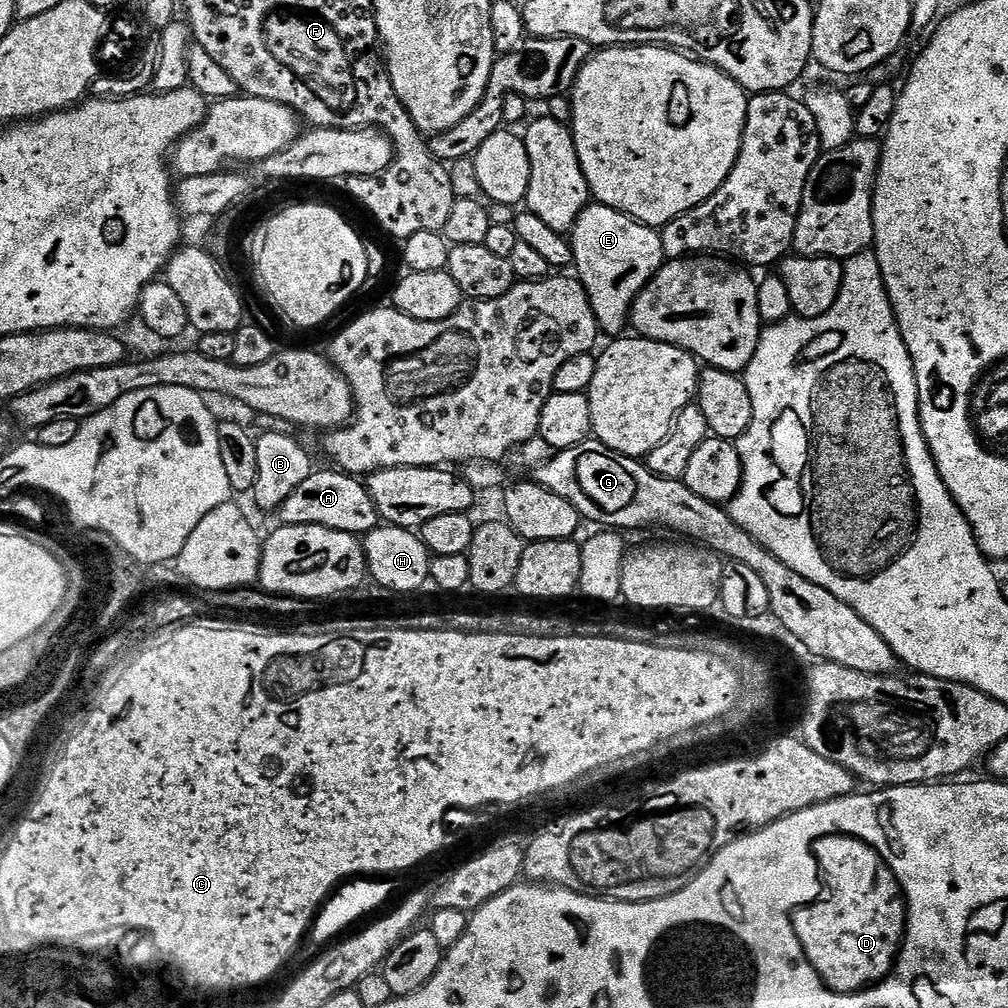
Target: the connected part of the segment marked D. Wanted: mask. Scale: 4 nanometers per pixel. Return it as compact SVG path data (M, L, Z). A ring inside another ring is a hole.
M824 832L820 836L812 836L808 843L808 856L812 856L812 869L814 869L814 894L812 900L800 900L800 904L792 904L788 908L788 928L794 929L798 934L798 942L802 942L802 950L806 958L814 966L814 970L824 980L824 985L834 992L850 993L863 992L871 988L873 984L879 984L881 980L887 980L896 967L896 960L900 957L900 947L904 944L906 930L908 929L908 900L904 896L904 888L898 882L894 870L890 870L892 860L872 844L872 840L864 840L864 836L856 836L856 832Z

